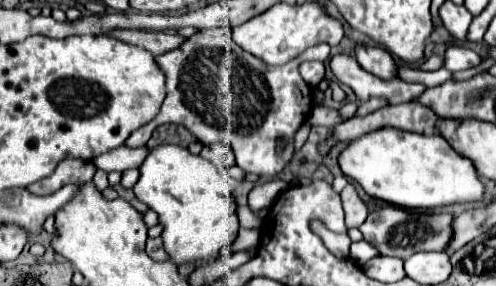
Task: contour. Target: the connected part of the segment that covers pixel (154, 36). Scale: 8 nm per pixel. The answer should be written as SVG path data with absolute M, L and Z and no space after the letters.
M111 29L109 33L105 33L109 37L115 37L123 43L131 43L137 47L143 47L147 51L151 51L153 55L165 53L169 49L179 47L185 39L179 37L177 33L165 33L165 31L139 31L139 29Z

